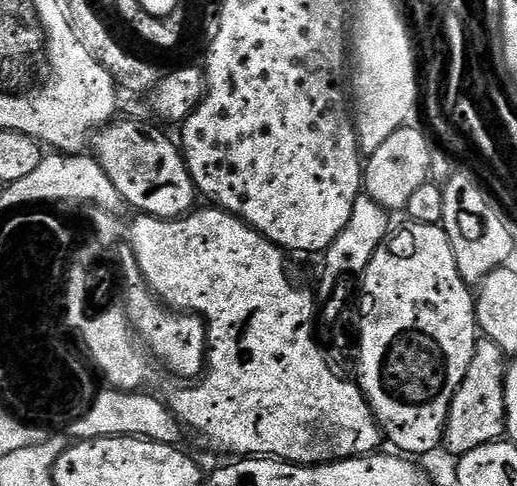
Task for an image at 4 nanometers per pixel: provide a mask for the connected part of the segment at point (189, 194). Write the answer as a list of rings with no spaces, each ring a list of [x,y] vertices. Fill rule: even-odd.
[[[115,119],[98,130],[92,141],[92,153],[104,167],[108,179],[116,183],[116,191],[120,191],[120,195],[131,210],[138,209],[134,211],[147,217],[159,217],[165,221],[172,221],[175,217],[185,217],[196,205],[194,180],[190,178],[186,158],[183,150],[175,142],[174,145],[160,130],[153,129],[142,121]]]

